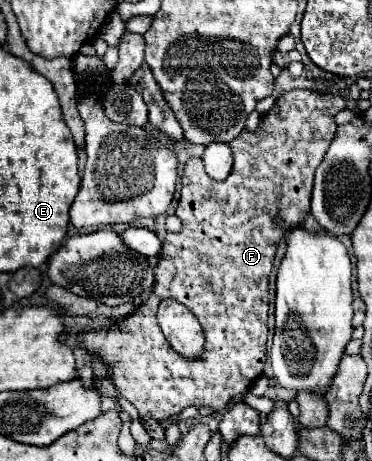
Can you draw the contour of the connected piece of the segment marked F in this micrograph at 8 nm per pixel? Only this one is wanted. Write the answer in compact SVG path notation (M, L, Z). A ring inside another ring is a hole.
M290 90L290 92L284 92L282 96L276 98L274 106L260 118L260 124L258 124L258 130L242 130L240 132L240 138L234 138L232 140L232 150L234 150L234 168L232 168L232 174L222 180L222 182L214 182L206 172L204 172L204 162L200 158L190 158L184 166L184 176L182 176L182 194L180 194L180 202L178 202L178 208L176 208L176 216L182 220L182 230L178 234L174 232L168 232L166 238L164 238L164 246L162 246L162 276L156 274L156 286L148 298L146 304L142 304L130 318L122 318L118 322L118 328L116 330L100 330L100 332L86 332L86 334L80 334L80 344L92 352L92 354L98 354L110 368L110 374L114 378L114 384L116 384L116 390L120 396L124 396L126 400L130 400L138 414L140 416L146 416L150 414L154 420L166 420L170 416L176 416L180 414L184 408L188 406L212 406L214 410L222 410L228 402L232 402L234 398L242 398L248 390L248 386L258 378L262 376L264 372L264 362L266 362L266 336L268 336L268 276L270 276L270 270L272 270L272 260L276 256L276 248L278 248L278 242L282 240L284 236L284 230L288 228L298 228L302 226L304 218L308 216L310 212L310 194L312 194L312 182L314 182L314 172L316 168L320 166L334 134L336 134L336 122L334 122L334 116L346 108L346 100L338 94L332 94L332 92L316 92L316 90ZM166 298L172 298L172 300L178 300L180 304L184 304L202 324L204 328L204 334L206 334L206 350L202 354L202 358L198 360L186 360L182 358L180 354L176 354L172 350L172 346L168 344L168 340L164 338L158 322L156 322L156 310L158 310L158 304Z

